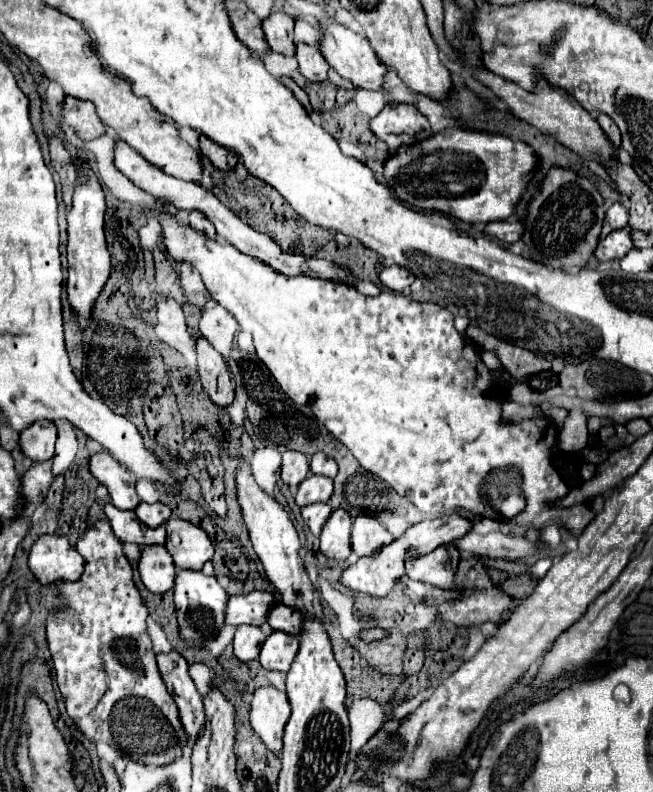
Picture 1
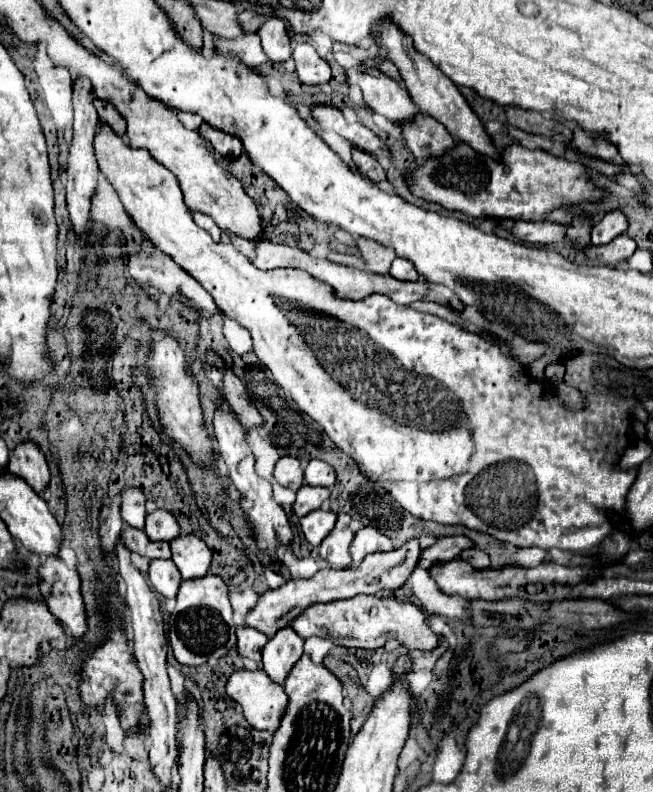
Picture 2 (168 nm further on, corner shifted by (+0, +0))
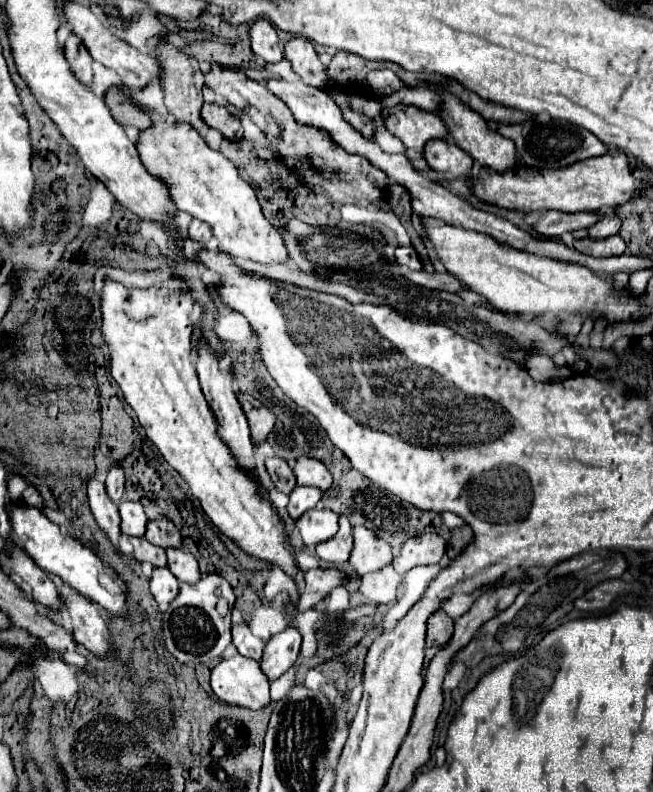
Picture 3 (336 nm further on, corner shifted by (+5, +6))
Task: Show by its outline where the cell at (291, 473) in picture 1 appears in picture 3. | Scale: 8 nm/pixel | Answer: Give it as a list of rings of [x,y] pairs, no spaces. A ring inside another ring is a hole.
[[[267,458],[265,466],[277,490],[281,490],[283,494],[289,494],[295,488],[295,474],[283,458]]]

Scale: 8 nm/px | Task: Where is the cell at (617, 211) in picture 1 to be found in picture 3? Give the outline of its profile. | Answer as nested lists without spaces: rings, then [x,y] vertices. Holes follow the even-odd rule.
[[[611,214],[611,216],[601,216],[593,226],[575,232],[575,236],[577,238],[607,238],[617,234],[619,228],[621,228],[621,218],[617,214]]]

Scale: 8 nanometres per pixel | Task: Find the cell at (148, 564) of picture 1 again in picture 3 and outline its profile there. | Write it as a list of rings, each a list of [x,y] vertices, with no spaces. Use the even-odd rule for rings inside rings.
[[[167,566],[155,568],[151,576],[151,594],[157,600],[157,604],[169,604],[175,600],[179,592],[179,580],[171,574]]]

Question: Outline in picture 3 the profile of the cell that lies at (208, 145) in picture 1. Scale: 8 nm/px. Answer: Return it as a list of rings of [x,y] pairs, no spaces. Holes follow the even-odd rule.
[[[203,104],[201,118],[203,118],[203,122],[209,128],[221,132],[229,142],[239,142],[243,138],[243,126],[241,126],[241,122],[233,114],[229,114],[223,106]]]

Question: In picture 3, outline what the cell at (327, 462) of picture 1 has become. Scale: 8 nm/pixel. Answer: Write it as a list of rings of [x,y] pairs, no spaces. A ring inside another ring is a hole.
[[[301,456],[295,464],[295,476],[299,486],[315,486],[319,490],[327,490],[331,486],[331,472],[325,468],[323,462]]]

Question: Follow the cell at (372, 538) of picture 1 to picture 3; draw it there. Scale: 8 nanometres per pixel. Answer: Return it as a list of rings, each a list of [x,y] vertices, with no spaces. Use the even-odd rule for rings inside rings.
[[[355,526],[353,538],[355,542],[349,562],[359,576],[373,570],[381,570],[391,562],[391,546],[383,538],[377,538],[365,526]]]

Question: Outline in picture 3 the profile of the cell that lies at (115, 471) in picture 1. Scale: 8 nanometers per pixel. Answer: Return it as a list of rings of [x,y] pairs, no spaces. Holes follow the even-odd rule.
[[[121,502],[117,508],[119,508],[119,514],[121,514],[123,534],[143,536],[145,526],[147,526],[147,516],[143,512],[143,506],[139,502]]]

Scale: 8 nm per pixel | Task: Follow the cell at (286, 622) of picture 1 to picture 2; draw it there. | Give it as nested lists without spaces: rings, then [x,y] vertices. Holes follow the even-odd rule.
[[[362,594],[348,600],[316,604],[312,608],[306,608],[302,616],[298,616],[290,626],[304,640],[310,636],[320,636],[334,640],[334,644],[346,648],[382,648],[390,638],[396,638],[412,650],[434,650],[442,640],[442,636],[430,628],[428,614],[422,608],[410,602],[398,602],[388,596]]]

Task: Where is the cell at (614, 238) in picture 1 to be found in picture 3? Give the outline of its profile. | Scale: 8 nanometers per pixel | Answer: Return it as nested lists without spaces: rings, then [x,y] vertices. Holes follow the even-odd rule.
[[[619,234],[603,240],[575,240],[575,250],[589,256],[621,256],[625,248],[625,240]]]

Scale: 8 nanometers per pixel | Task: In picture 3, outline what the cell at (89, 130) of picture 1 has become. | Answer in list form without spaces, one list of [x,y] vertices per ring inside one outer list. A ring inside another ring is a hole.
[[[117,86],[109,88],[107,94],[103,96],[107,108],[111,110],[113,118],[117,120],[117,124],[121,126],[135,126],[135,128],[147,128],[151,126],[151,120],[147,118],[147,114],[143,114],[143,110],[139,110],[137,106],[131,106],[131,100],[129,96],[119,90]]]

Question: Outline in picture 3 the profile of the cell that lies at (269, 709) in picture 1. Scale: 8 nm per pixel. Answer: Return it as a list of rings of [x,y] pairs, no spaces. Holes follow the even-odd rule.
[[[241,654],[223,658],[211,672],[211,688],[215,696],[227,704],[261,710],[271,704],[269,680],[261,672],[259,662]]]

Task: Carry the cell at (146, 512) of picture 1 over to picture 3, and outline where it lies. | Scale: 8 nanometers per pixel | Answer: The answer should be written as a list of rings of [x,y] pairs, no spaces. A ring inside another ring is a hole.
[[[169,518],[149,520],[149,522],[147,522],[145,538],[147,538],[151,544],[161,546],[161,548],[167,548],[167,546],[179,548],[179,546],[181,546],[181,534],[179,534],[179,530],[175,528],[175,524],[173,524]]]

